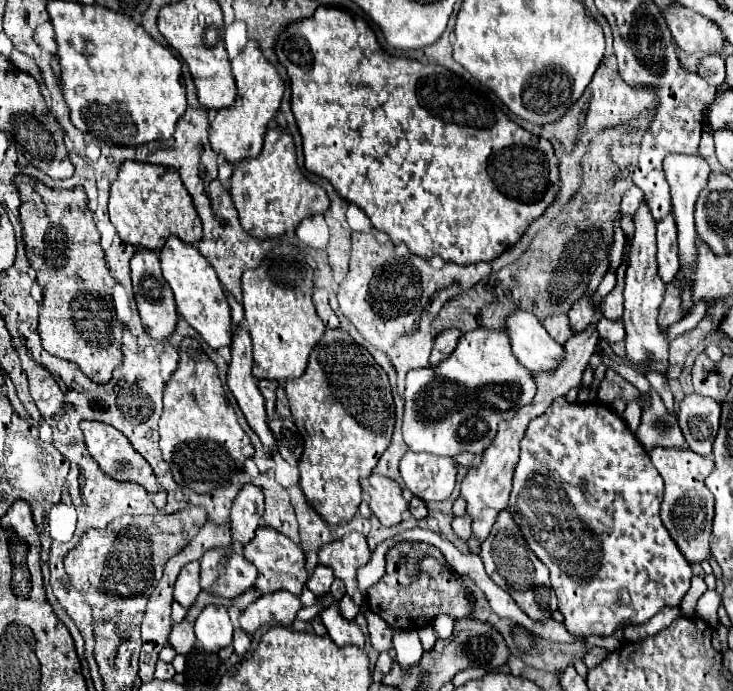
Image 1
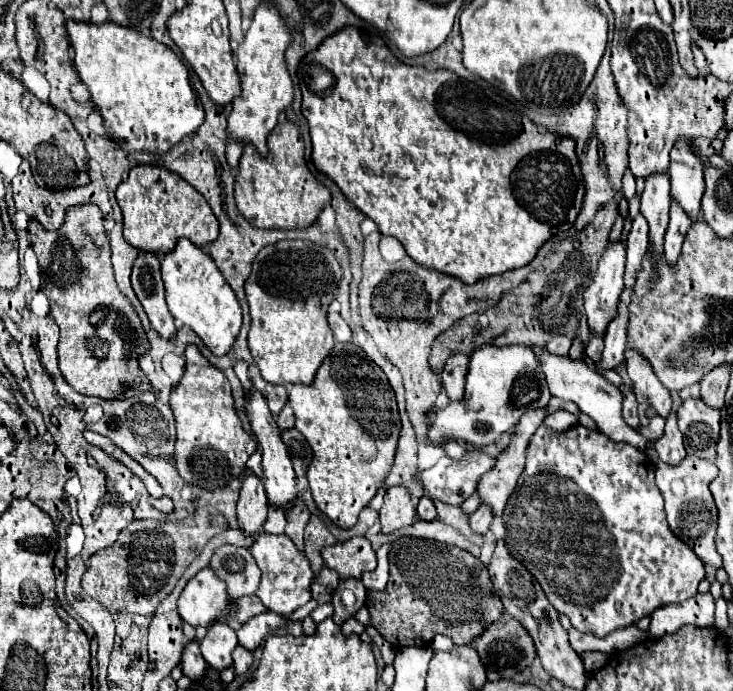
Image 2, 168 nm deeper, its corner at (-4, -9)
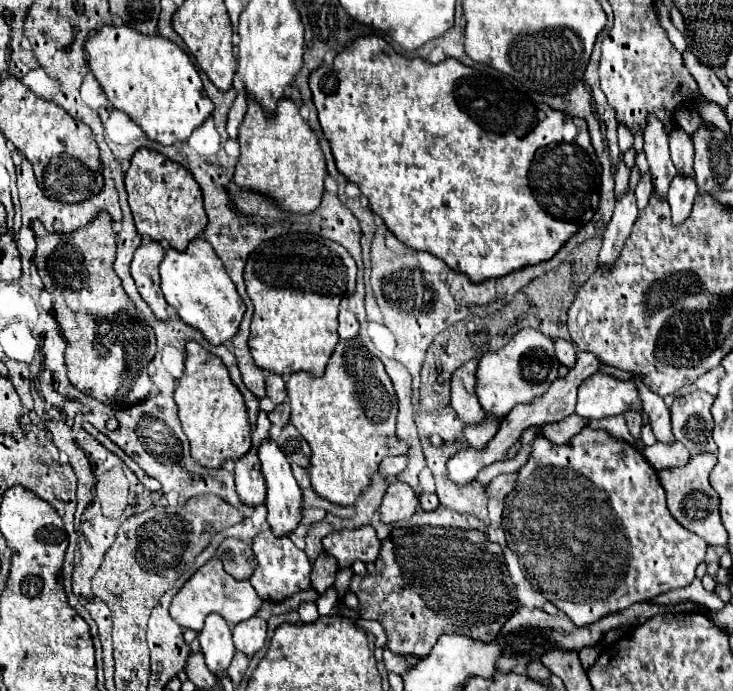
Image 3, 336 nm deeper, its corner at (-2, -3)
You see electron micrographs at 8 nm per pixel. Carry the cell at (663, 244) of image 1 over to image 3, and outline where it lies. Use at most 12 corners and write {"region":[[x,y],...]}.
{"region":[[676,175],[668,189],[672,221],[682,223],[698,193],[692,177]]}

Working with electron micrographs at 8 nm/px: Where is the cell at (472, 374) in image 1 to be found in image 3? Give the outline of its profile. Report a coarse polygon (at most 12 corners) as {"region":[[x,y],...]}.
{"region":[[522,329],[480,357],[476,393],[506,417],[558,377],[554,339]]}

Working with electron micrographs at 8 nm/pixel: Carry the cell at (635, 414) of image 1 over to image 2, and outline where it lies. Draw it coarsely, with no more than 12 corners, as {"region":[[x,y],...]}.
{"region":[[659,415],[636,431],[649,441],[664,433],[665,421]]}

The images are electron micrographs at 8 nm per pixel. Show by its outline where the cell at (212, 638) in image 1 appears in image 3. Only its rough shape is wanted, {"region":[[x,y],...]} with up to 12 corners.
{"region":[[212,613],[198,635],[206,665],[222,675],[232,657],[232,631]]}

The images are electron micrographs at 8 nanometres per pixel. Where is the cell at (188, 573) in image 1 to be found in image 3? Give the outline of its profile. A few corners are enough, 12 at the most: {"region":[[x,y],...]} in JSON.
{"region":[[210,559],[176,593],[170,615],[198,631],[206,615],[254,617],[264,601]]}

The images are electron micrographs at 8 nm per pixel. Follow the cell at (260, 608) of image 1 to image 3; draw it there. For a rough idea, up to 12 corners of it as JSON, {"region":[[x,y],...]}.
{"region":[[256,617],[232,629],[236,651],[252,657],[264,647],[266,621]]}

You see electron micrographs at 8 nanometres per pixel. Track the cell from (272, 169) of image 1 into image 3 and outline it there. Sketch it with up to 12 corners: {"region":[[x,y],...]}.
{"region":[[290,99],[248,101],[234,181],[314,211],[326,161]]}

